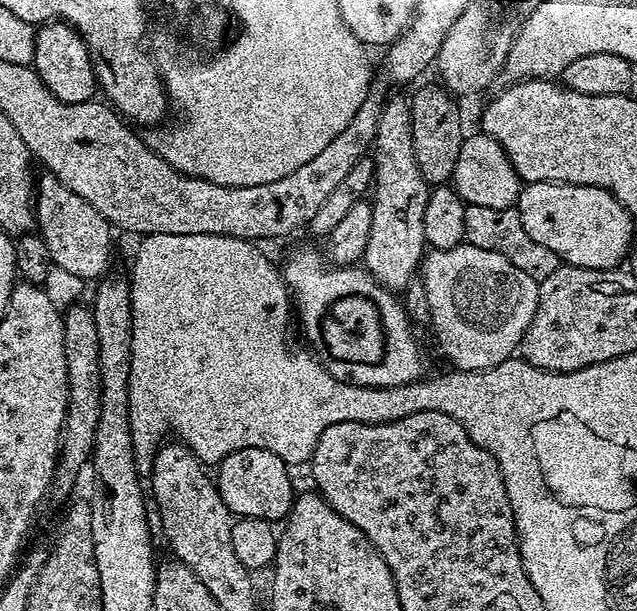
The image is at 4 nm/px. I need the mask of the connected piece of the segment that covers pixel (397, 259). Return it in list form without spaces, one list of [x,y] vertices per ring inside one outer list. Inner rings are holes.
[[[390,98],[379,119],[379,133],[371,158],[375,168],[375,182],[371,187],[371,238],[363,266],[379,285],[394,293],[404,292],[418,274],[427,254],[423,233],[423,209],[429,200],[430,183],[419,173],[419,161],[415,161],[413,122],[410,100]]]

